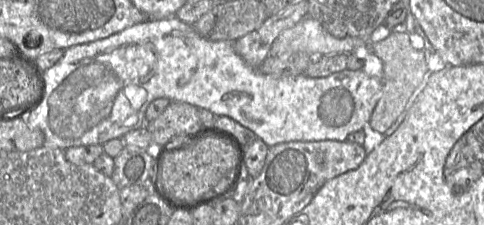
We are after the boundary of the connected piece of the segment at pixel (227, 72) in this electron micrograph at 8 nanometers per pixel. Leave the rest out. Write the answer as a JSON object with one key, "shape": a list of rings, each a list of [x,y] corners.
{"shape":[[[173,16],[162,20],[146,20],[109,37],[71,46],[64,50],[55,65],[44,71],[41,101],[22,120],[30,128],[43,132],[44,145],[61,150],[103,145],[132,130],[145,127],[146,109],[158,98],[186,102],[199,109],[209,110],[215,116],[232,118],[251,130],[268,147],[294,141],[343,142],[369,122],[382,93],[381,79],[368,76],[362,69],[345,69],[320,78],[304,74],[273,77],[248,66],[235,52],[233,42],[207,40],[192,25]]]}

